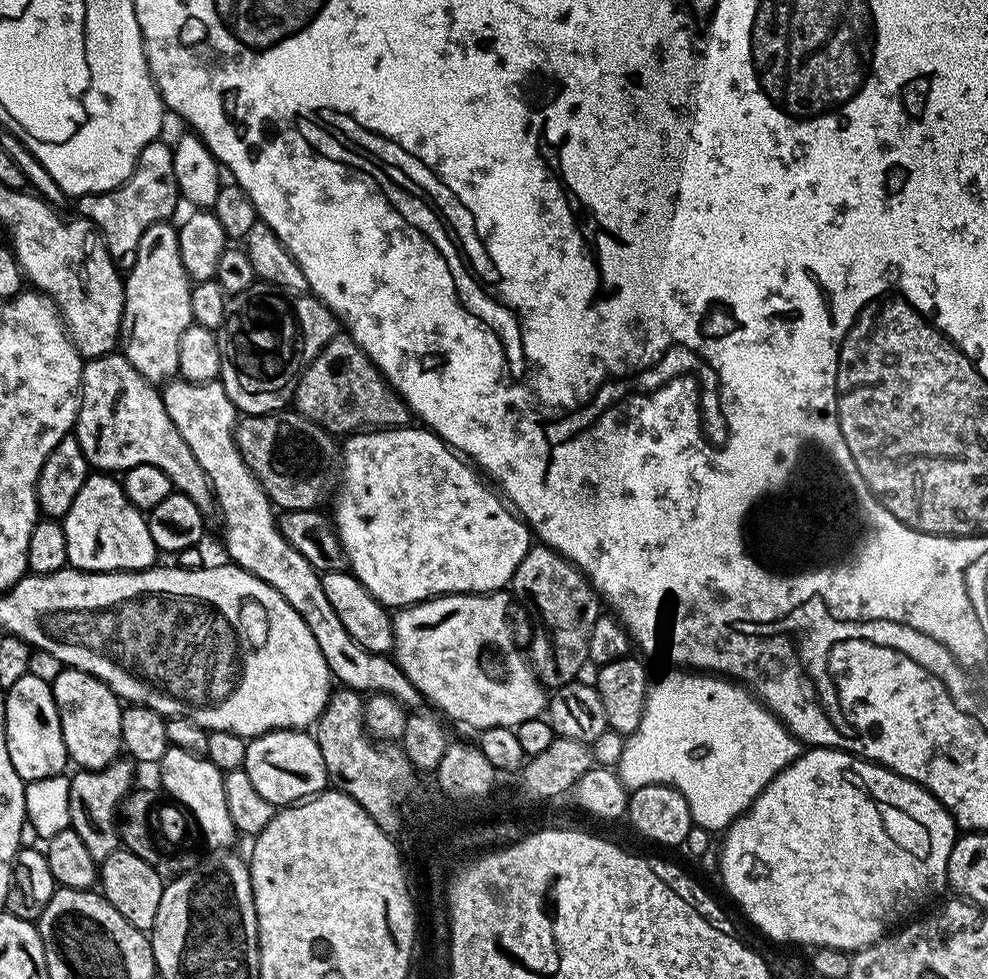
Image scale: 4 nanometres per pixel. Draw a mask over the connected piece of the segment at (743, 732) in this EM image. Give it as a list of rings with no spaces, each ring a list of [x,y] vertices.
[[[668,671],[672,672],[651,681],[642,722],[625,739],[618,765],[620,780],[629,790],[651,784],[677,788],[690,806],[693,825],[720,834],[752,805],[779,772],[800,757],[802,744],[745,685],[719,674]]]

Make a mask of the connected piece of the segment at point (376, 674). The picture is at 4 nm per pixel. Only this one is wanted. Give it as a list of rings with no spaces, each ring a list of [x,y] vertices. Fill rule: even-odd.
[[[173,378],[163,385],[162,395],[170,422],[174,422],[178,434],[182,434],[182,442],[190,446],[190,454],[198,458],[198,466],[202,466],[212,487],[215,505],[222,512],[225,526],[222,542],[227,557],[239,568],[245,568],[250,574],[262,578],[262,582],[274,586],[274,590],[278,590],[278,594],[302,614],[333,677],[343,687],[361,694],[390,694],[390,698],[404,705],[405,709],[419,709],[422,697],[414,682],[406,678],[391,655],[366,650],[346,634],[346,626],[342,626],[338,614],[334,614],[334,606],[330,606],[326,599],[326,590],[322,590],[321,573],[315,572],[310,562],[306,562],[306,558],[282,538],[274,505],[257,482],[256,475],[246,466],[236,445],[238,413],[219,379],[195,384],[183,378]]]

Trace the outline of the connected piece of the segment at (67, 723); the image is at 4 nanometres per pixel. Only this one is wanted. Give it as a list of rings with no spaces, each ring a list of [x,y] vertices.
[[[61,667],[58,678],[51,682],[54,702],[62,722],[62,738],[66,742],[68,759],[77,769],[85,772],[97,772],[121,759],[122,742],[121,701],[98,678],[86,674],[77,668]]]

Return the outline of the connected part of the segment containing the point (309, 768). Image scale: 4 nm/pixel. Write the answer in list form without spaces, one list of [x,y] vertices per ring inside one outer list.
[[[275,728],[261,736],[251,737],[246,743],[246,762],[243,769],[254,782],[254,790],[277,806],[291,806],[314,796],[329,787],[326,762],[322,762],[322,750],[318,750],[315,735],[295,728]]]

